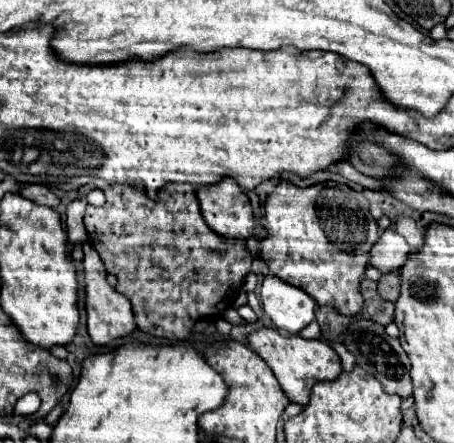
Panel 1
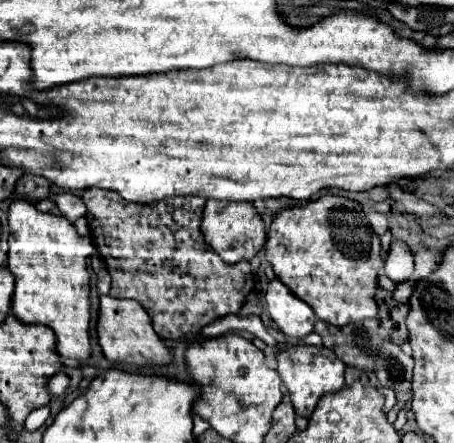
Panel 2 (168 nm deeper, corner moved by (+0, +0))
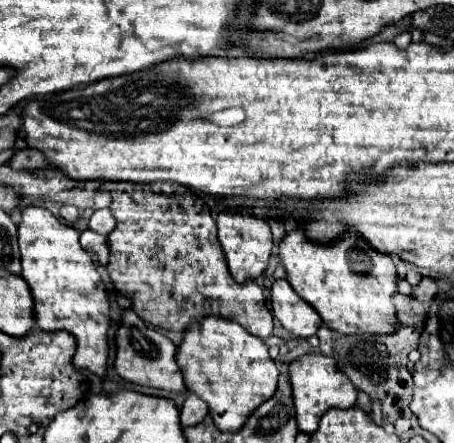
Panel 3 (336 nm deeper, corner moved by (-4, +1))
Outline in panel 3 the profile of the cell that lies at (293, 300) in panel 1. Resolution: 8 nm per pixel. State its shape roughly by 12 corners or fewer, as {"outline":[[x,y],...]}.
{"outline":[[287,279],[271,287],[273,315],[295,337],[311,337],[319,313]]}

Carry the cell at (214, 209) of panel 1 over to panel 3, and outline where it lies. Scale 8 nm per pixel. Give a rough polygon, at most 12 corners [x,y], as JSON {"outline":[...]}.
{"outline":[[217,215],[219,243],[237,283],[265,273],[271,231],[265,219]]}

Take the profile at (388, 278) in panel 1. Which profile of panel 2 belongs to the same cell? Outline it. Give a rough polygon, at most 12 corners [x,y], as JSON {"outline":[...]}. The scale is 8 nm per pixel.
{"outline":[[413,280],[397,284],[393,298],[407,304],[413,288]]}

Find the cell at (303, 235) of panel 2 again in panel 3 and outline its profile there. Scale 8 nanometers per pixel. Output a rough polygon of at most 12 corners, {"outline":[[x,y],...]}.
{"outline":[[361,239],[279,243],[291,287],[343,335],[397,331],[397,269]]}

